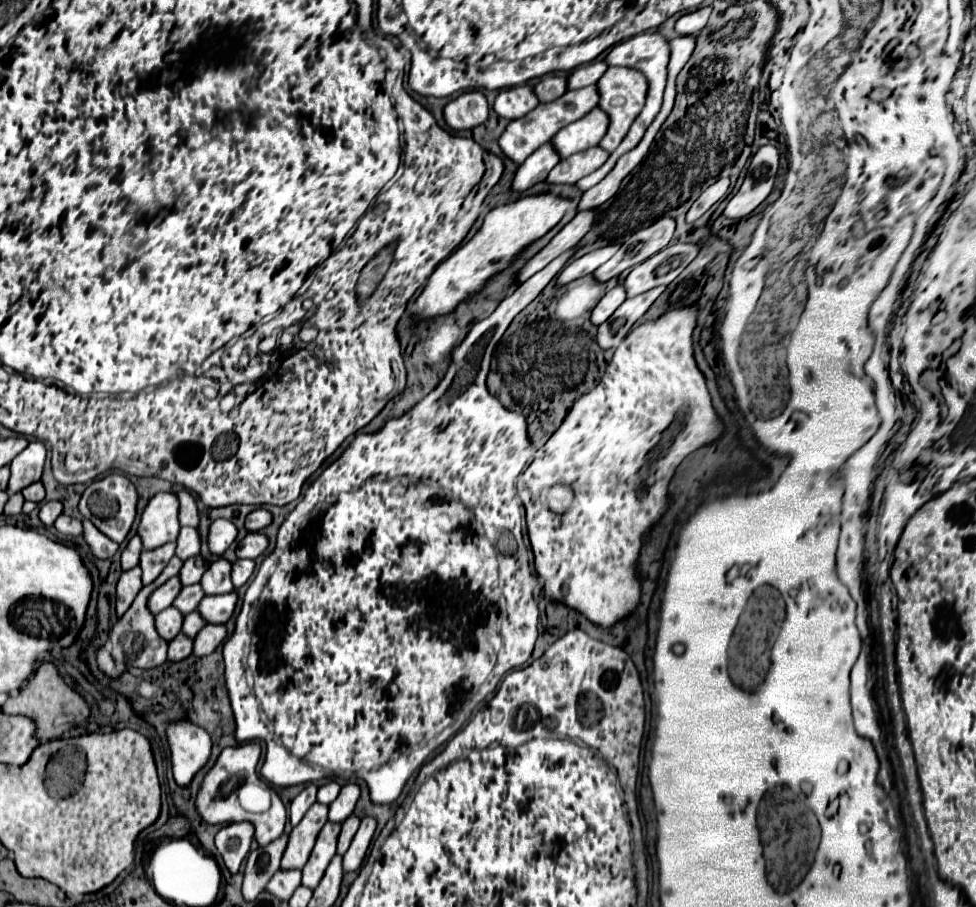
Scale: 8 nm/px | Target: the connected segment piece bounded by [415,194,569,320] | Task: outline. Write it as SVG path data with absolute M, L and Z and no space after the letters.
M555 194L525 196L513 204L493 208L485 216L483 228L473 238L467 238L463 246L459 246L447 260L443 260L435 268L433 278L427 280L421 296L415 302L415 316L425 320L455 310L461 300L471 294L477 294L493 274L503 270L523 246L547 234L563 218L567 208L569 200L559 198Z

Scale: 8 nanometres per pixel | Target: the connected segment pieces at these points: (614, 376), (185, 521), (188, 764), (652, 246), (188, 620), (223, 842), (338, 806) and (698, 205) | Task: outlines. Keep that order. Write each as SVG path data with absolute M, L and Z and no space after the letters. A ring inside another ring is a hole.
M671 308L661 320L635 326L615 350L601 384L573 404L561 428L516 480L545 596L577 608L599 626L611 626L635 610L641 594L635 574L641 536L649 532L651 524L667 508L667 484L679 462L693 450L719 438L723 428L715 416L705 378L703 374L699 378L699 368L693 358L691 334L695 318L695 308ZM555 484L567 484L575 492L571 508L563 514L555 514L545 502L547 492Z
M181 490L177 492L179 498L179 524L181 526L197 526L199 524L199 514L197 514L197 504L191 492Z
M187 720L169 722L165 736L171 750L173 778L179 786L187 786L211 754L211 738L203 728Z
M661 218L657 220L657 224L651 224L649 228L635 232L633 236L629 236L629 240L623 242L623 246L617 250L617 254L611 260L607 260L603 266L599 266L593 272L593 278L597 282L607 282L619 276L623 270L633 268L639 262L645 262L649 256L669 246L673 232L675 232L675 224L669 218Z
M189 612L189 614L185 616L185 620L183 620L181 632L191 638L191 636L195 636L197 630L201 630L201 626L205 626L205 622L199 618L199 614L197 614L197 612Z
M235 822L223 826L215 836L215 846L231 874L237 874L253 840L253 826L249 822Z
M345 784L339 796L329 804L329 822L343 822L353 812L357 798L359 798L359 786Z
M719 178L715 184L711 184L689 208L687 212L687 222L695 222L697 218L701 218L715 202L719 202L729 190L729 178Z

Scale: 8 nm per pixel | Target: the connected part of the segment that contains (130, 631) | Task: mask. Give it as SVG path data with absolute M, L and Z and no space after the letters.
M143 586L139 594L135 596L133 604L129 610L115 622L109 634L109 644L111 644L111 656L117 664L117 668L155 668L161 666L167 660L167 642L161 640L153 628L153 614L145 608L145 600L155 588Z

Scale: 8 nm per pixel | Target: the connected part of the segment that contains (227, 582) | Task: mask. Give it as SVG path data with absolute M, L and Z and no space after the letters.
M217 558L211 562L201 578L201 588L205 594L215 596L215 594L227 594L233 590L231 584L231 564L225 558Z

